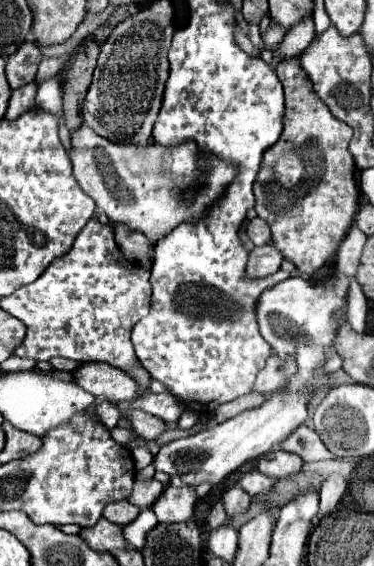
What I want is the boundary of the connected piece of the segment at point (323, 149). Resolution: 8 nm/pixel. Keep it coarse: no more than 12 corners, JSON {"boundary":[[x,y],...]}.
{"boundary":[[284,59],[256,213],[316,273],[358,211],[352,129]]}

